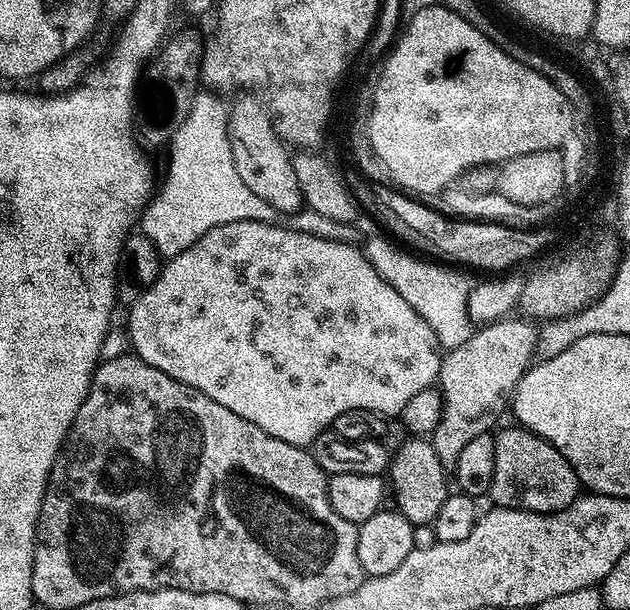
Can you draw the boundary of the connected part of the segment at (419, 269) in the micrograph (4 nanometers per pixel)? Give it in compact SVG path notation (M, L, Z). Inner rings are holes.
M388 236L373 237L363 252L381 278L391 285L427 321L427 327L435 331L437 344L442 350L448 351L459 347L459 343L467 343L467 339L475 331L475 326L469 319L469 291L471 280L460 268L448 264L435 263L432 260L420 261L420 256L398 247ZM407 252L407 253L404 253ZM415 256L415 257L412 257Z

